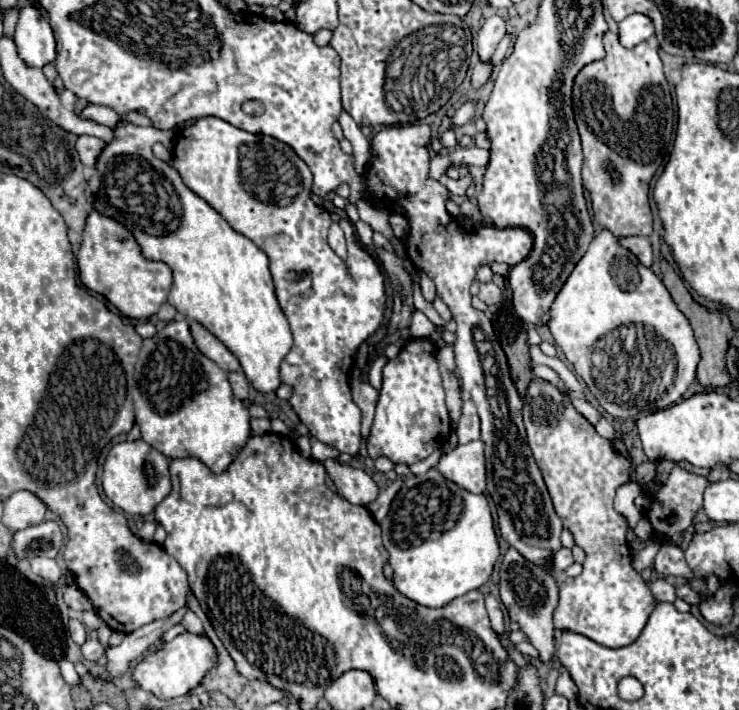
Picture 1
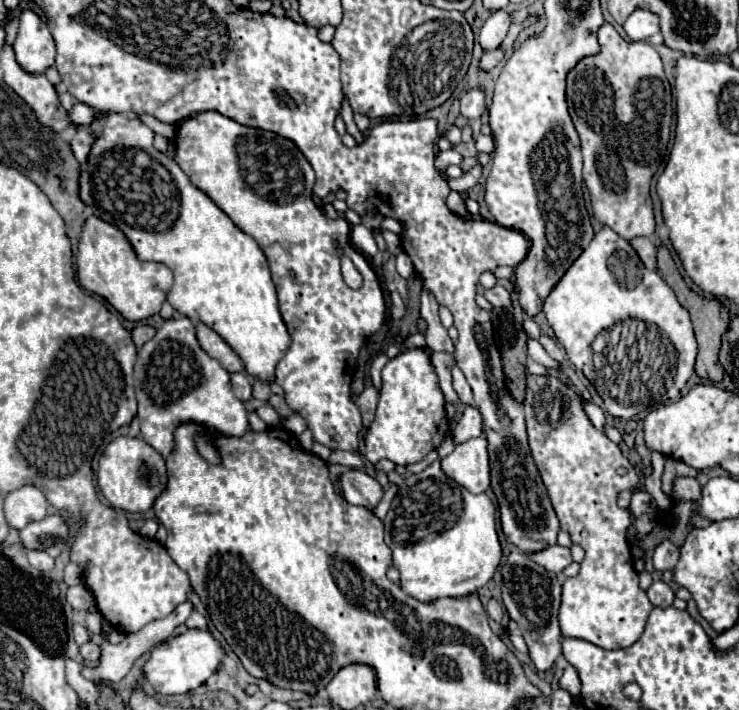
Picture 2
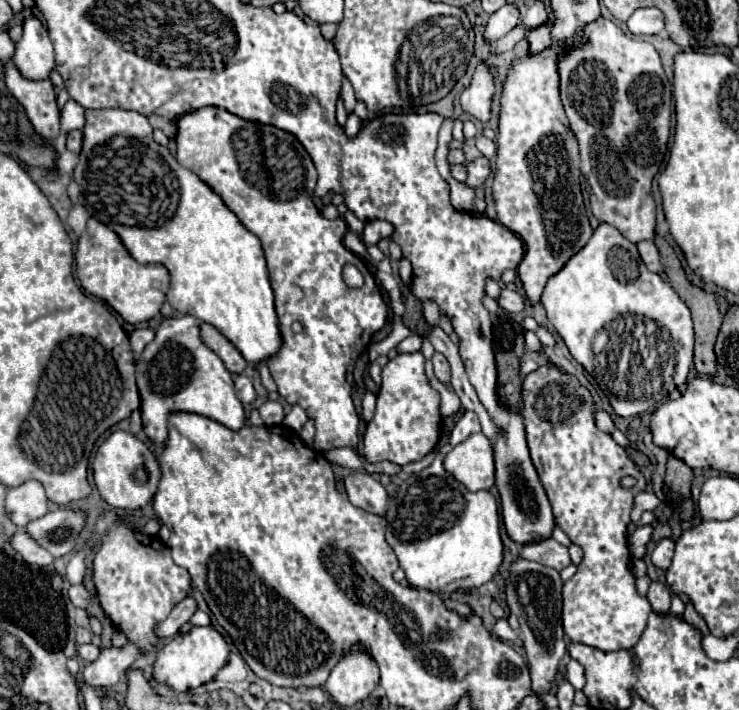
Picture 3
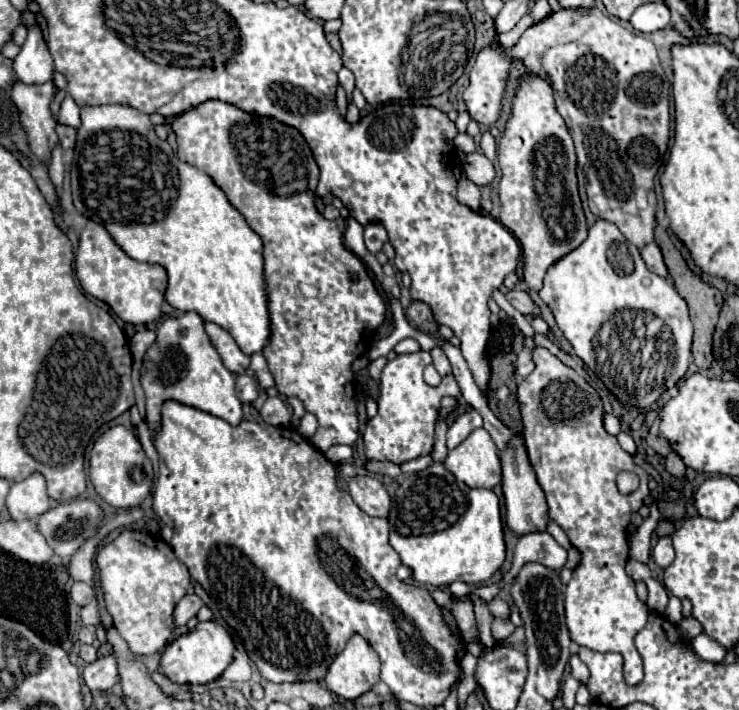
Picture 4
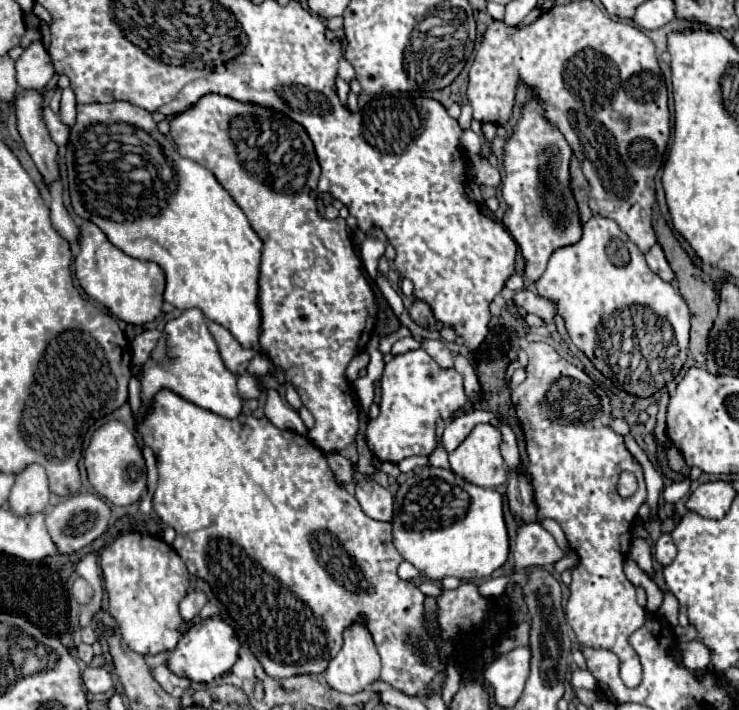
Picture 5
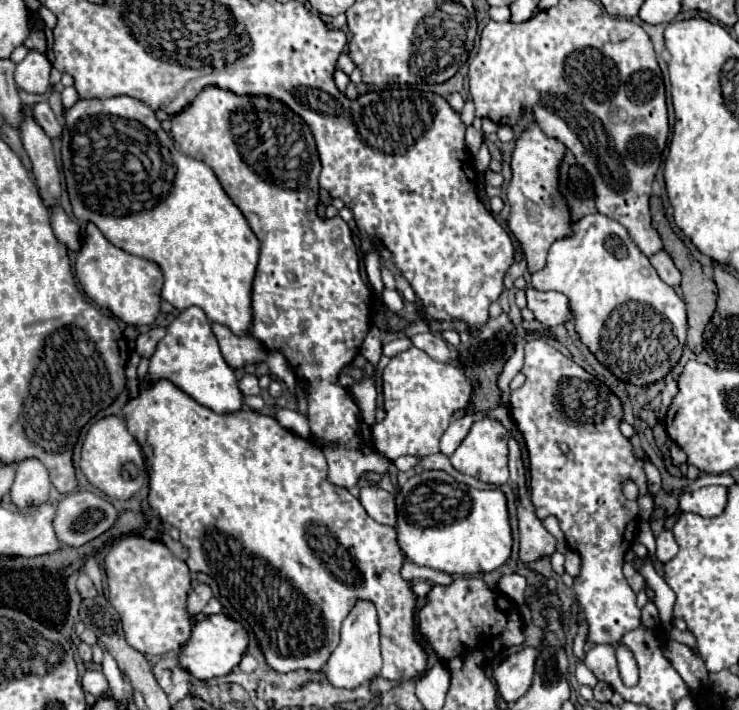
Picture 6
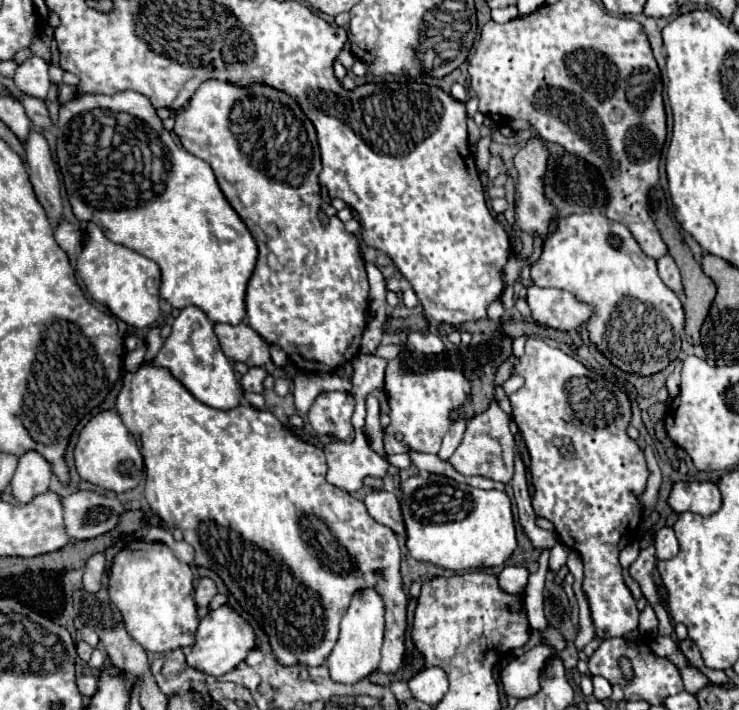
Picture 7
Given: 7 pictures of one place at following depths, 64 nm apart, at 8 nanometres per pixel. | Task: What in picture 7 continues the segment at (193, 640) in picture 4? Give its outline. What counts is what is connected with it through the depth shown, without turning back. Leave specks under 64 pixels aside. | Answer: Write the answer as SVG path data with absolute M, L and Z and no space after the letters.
M222 604L216 610L210 610L196 632L196 644L190 648L186 660L190 666L212 674L212 676L222 676L236 668L240 662L246 660L246 654L256 646L256 632L254 628L228 604Z

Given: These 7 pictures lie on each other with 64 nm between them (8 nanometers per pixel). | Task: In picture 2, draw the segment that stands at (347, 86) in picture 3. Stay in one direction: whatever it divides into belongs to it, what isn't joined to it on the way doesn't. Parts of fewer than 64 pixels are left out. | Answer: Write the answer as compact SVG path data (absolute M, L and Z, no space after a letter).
M344 98L344 102L342 102L342 118L344 118L344 122L346 122L346 128L348 128L348 132L356 138L356 142L362 142L362 132L356 128L356 124L354 124L354 118L352 118L352 106L350 106L350 102L348 102L348 98Z

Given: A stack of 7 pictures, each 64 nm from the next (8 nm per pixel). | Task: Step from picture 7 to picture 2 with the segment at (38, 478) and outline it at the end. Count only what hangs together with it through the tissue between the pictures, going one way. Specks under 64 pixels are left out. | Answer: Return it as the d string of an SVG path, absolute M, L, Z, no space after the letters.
M32 484L18 488L4 498L4 514L6 522L18 530L22 530L28 522L42 520L48 510L46 496Z

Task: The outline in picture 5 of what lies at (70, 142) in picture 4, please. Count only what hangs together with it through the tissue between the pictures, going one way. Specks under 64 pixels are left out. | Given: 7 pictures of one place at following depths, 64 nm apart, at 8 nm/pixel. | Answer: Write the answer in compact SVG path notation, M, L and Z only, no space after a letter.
M48 106L42 108L42 116L44 116L44 124L46 124L52 140L54 140L58 146L64 146L64 144L68 142L68 132L70 132L68 126L66 126L62 120L58 120L58 116L56 116Z

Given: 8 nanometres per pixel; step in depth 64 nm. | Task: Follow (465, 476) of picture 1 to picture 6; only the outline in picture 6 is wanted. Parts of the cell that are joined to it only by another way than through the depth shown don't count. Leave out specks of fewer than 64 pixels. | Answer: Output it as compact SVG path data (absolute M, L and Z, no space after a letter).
M490 416L480 418L480 420L476 420L476 424L472 424L472 428L466 434L466 438L462 440L462 444L450 456L450 462L458 472L462 472L466 476L474 476L474 478L478 478L482 482L490 482L490 484L506 484L508 476L510 476L508 460L504 456L500 456L496 440L508 440L508 436L510 436L510 430L506 430L502 426L502 422L498 422Z

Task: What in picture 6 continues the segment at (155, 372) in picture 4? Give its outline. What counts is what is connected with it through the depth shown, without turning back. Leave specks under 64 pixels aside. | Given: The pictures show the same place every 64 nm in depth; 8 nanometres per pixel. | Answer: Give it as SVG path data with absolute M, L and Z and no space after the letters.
M196 306L186 308L168 326L168 334L158 342L158 348L150 358L148 372L150 380L166 378L174 382L180 390L184 390L188 396L192 396L198 404L218 414L230 414L242 406L242 392L238 388L236 372L222 358L216 336L212 332L212 324L206 314Z

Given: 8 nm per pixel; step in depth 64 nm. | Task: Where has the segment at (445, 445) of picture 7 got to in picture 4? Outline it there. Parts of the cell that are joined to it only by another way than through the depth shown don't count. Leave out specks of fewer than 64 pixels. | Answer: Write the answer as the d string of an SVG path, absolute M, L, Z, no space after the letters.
M470 410L470 412L464 412L462 416L458 416L446 434L448 450L456 448L472 430L476 430L480 426L482 426L482 416L476 410Z

